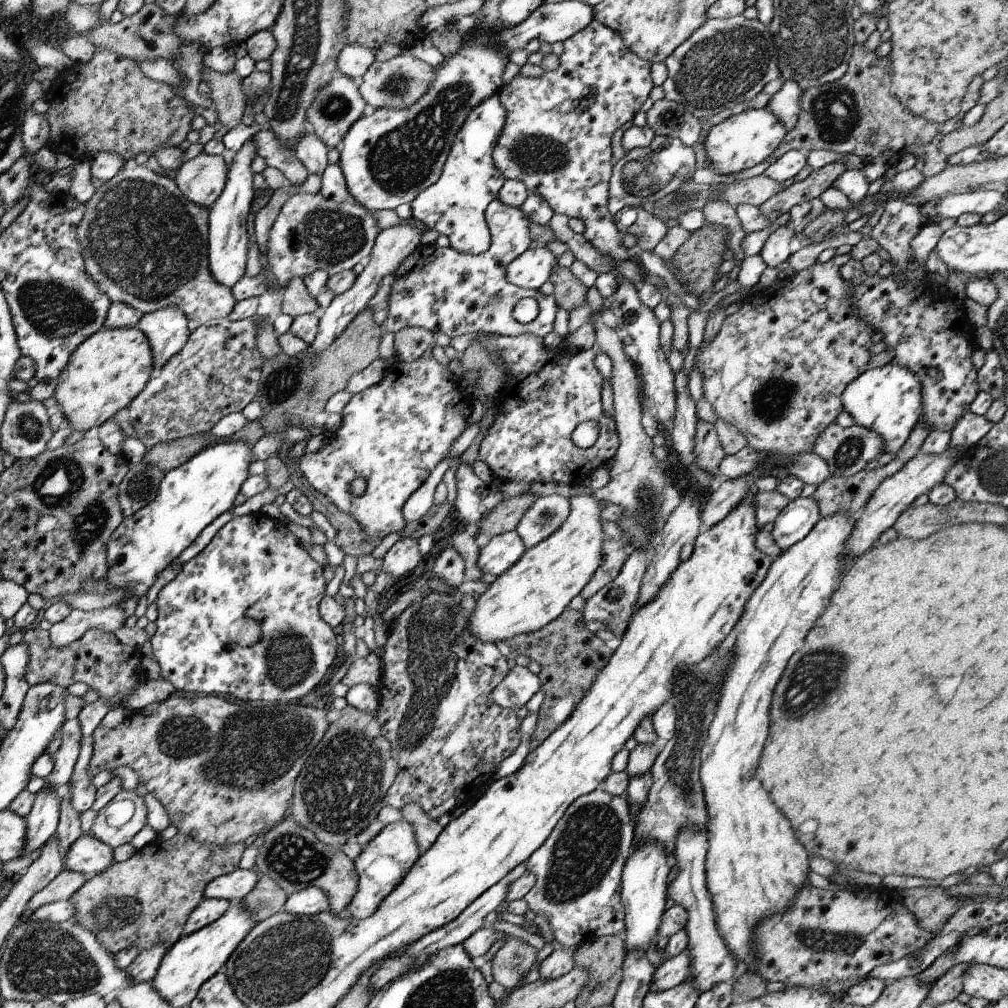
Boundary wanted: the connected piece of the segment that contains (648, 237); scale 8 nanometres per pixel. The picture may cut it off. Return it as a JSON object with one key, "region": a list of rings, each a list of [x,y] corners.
{"region":[[[636,207],[637,218],[631,226],[618,225],[620,233],[633,234],[640,242],[638,250],[653,250],[653,248],[666,236],[668,226],[664,221],[657,219],[648,211],[644,211],[642,207]]]}

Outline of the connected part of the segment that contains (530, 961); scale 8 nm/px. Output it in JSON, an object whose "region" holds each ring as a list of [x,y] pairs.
{"region":[[[518,937],[505,941],[491,958],[495,982],[502,984],[507,992],[523,984],[526,972],[536,962],[537,952],[534,947]]]}

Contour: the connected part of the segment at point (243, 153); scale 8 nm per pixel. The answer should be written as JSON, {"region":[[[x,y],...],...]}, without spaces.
{"region":[[[252,138],[243,144],[233,158],[234,164],[229,170],[226,188],[219,196],[211,210],[211,238],[208,239],[208,268],[215,281],[232,288],[243,276],[248,260],[248,214],[250,214],[254,190],[252,190],[252,179],[254,174],[250,169],[252,159],[257,156],[256,148],[252,145]]]}

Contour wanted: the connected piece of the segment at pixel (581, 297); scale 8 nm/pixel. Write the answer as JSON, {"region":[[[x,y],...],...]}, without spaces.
{"region":[[[556,263],[551,270],[549,281],[554,285],[555,301],[567,312],[586,303],[589,288],[574,276],[568,267]]]}

